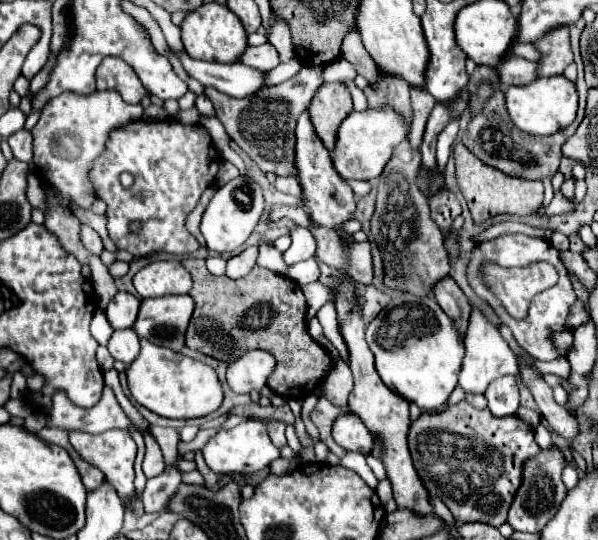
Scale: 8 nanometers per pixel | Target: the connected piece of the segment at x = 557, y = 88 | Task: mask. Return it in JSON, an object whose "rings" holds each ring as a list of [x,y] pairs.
{"rings":[[[564,75],[538,77],[534,83],[506,89],[506,111],[510,115],[510,121],[520,131],[526,131],[530,135],[552,135],[554,131],[568,127],[576,117],[576,109],[578,109],[576,87]]]}

